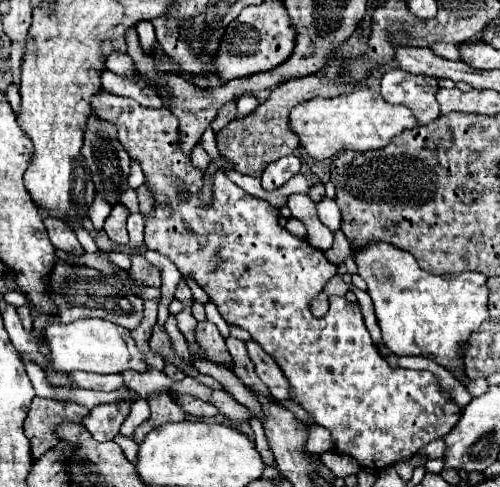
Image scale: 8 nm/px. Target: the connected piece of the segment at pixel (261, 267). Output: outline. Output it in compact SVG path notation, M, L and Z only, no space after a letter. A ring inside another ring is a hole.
M100 90L90 98L90 108L96 118L116 126L120 144L144 172L144 184L154 198L154 208L144 214L146 248L168 256L184 278L192 278L208 294L210 302L216 304L228 324L250 332L262 350L282 368L292 386L294 402L304 406L316 424L332 432L336 452L354 458L362 468L384 470L412 458L420 448L444 438L456 426L462 410L448 392L442 392L440 380L430 372L392 368L372 344L360 306L346 302L342 296L330 296L328 314L320 320L312 316L308 300L324 290L328 280L336 274L336 266L326 260L324 252L282 228L278 224L280 212L276 208L266 200L246 194L222 170L212 174L212 202L208 206L200 204L206 172L194 168L190 156L182 152L178 118L168 108L146 108L132 98L122 98L106 90Z

